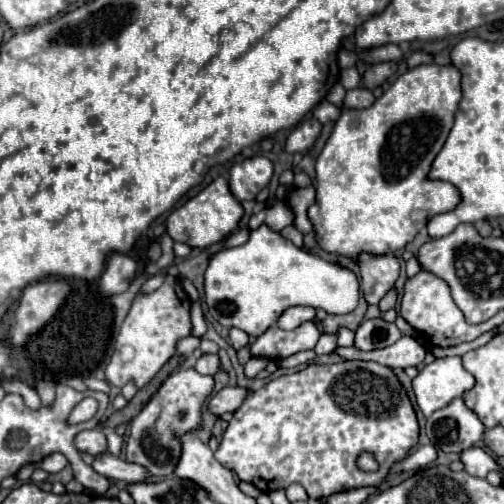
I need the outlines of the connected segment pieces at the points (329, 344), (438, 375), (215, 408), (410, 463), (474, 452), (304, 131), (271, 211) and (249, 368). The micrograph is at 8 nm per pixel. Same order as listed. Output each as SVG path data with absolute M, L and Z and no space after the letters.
M322 333L314 351L317 355L329 354L334 351L337 346L337 338L333 334Z
M461 357L435 359L413 377L413 393L425 419L445 407L451 399L461 397L473 385L475 379L463 369Z
M223 387L207 401L207 409L213 415L223 415L225 411L237 411L245 397L247 397L247 391L241 387Z
M423 445L423 447L413 449L405 459L399 459L397 463L393 463L393 467L389 469L389 473L421 469L421 467L427 467L429 463L433 463L435 459L437 459L437 449L433 445Z
M481 447L465 449L459 459L465 465L465 471L475 475L475 477L487 477L489 471L499 471L499 467L493 461L493 457L485 449L481 449Z
M307 119L307 121L299 123L299 125L291 131L291 135L287 137L285 149L287 149L289 153L307 151L307 149L313 147L313 143L315 143L315 139L319 137L319 133L321 133L321 123L315 121L315 119Z
M277 201L273 205L265 207L263 211L259 211L257 215L253 215L249 219L247 227L249 227L249 231L253 231L253 229L257 229L261 225L267 225L273 231L281 231L287 225L293 225L293 219L295 217L293 217L293 211L289 209L289 205L285 201Z
M251 357L251 359L243 365L243 369L245 369L245 377L247 377L247 379L253 379L259 371L265 369L267 363L269 363L269 359L263 359L263 357Z

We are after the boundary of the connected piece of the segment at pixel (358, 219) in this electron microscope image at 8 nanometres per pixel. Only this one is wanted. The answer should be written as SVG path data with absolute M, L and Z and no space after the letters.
M419 65L407 73L403 73L401 77L397 77L397 81L379 97L375 99L375 103L367 109L347 109L347 107L341 107L341 115L339 119L335 121L333 125L333 131L321 151L321 155L317 157L317 199L315 203L309 207L309 219L313 223L313 229L315 229L315 241L317 245L327 251L327 253L335 253L335 255L343 255L351 261L357 261L357 257L361 253L371 253L371 255L395 255L397 251L403 251L407 243L411 243L415 239L415 235L419 233L419 229L423 229L427 225L427 221L433 217L433 215L439 215L439 213L445 213L445 211L451 211L457 207L457 203L461 201L459 197L459 191L451 185L451 183L445 183L445 181L431 181L427 177L429 173L429 167L431 167L431 161L435 159L435 155L441 151L451 127L453 127L453 117L455 117L455 111L457 111L457 105L461 101L461 73L453 67L453 65Z

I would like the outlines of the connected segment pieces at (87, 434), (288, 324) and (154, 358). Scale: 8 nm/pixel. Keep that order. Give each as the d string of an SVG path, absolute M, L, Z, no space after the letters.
M91 429L91 431L81 431L75 437L75 447L79 451L85 451L89 455L101 455L107 451L107 441L105 433L101 429Z
M289 307L277 319L277 327L281 327L281 329L295 329L301 323L313 321L313 319L315 319L315 309L313 307Z
M167 275L163 285L155 293L137 295L117 337L111 365L105 371L107 381L115 387L123 387L129 379L135 379L137 387L147 385L155 377L155 373L175 355L175 343L189 335L189 309L191 301L187 293L183 291L179 279L171 275Z

